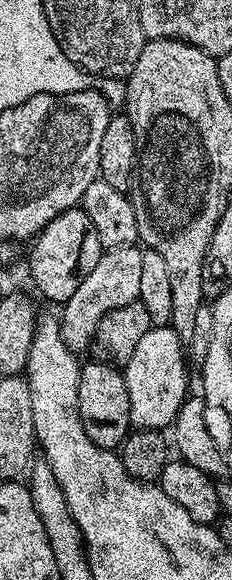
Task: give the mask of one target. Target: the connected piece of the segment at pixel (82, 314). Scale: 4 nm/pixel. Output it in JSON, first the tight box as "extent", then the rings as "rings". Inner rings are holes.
{"extent":[58,244,144,354],"rings":[[[126,244],[120,248],[109,248],[103,253],[103,257],[93,266],[90,274],[85,274],[81,286],[73,293],[67,303],[62,305],[63,316],[58,317],[61,338],[65,346],[76,354],[83,354],[91,347],[91,341],[95,337],[97,326],[105,314],[117,310],[121,306],[129,306],[139,299],[141,290],[141,258],[144,249],[135,244]]]}

